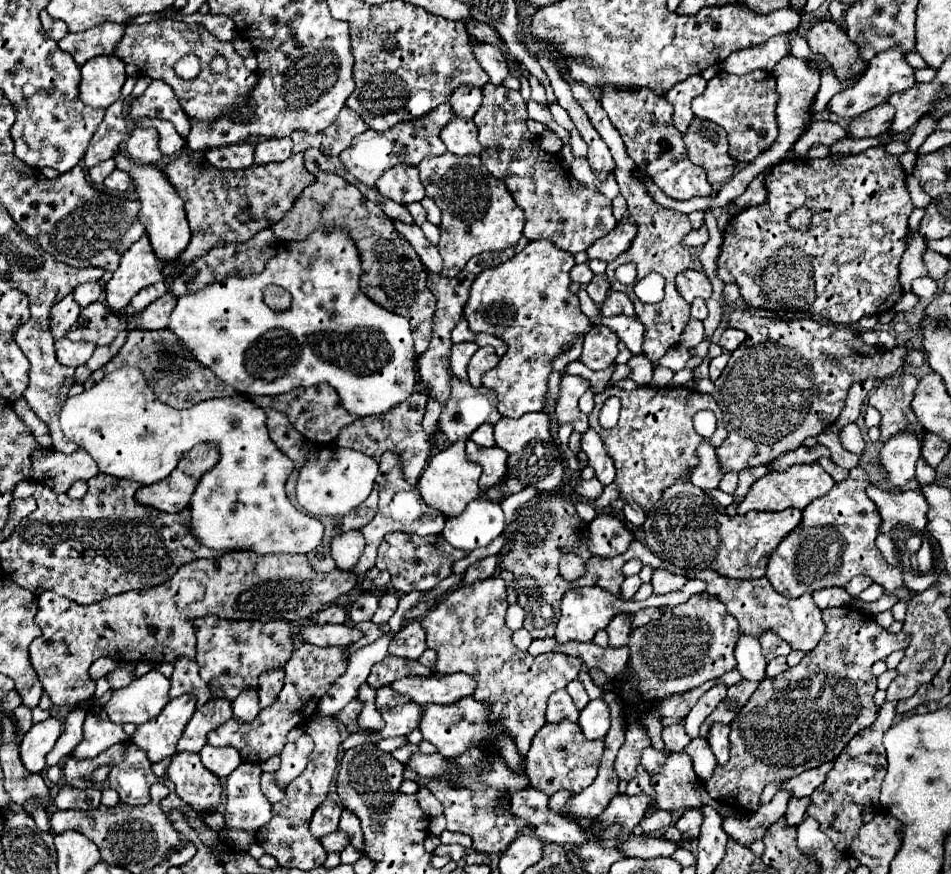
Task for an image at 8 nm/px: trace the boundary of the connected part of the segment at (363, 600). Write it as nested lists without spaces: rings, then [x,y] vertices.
[[[362,595],[352,603],[350,609],[350,619],[352,623],[360,623],[360,621],[370,621],[374,611],[378,607],[378,597],[376,595]]]

